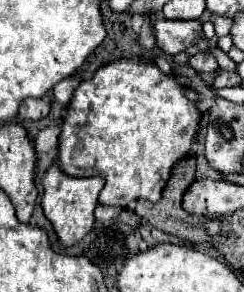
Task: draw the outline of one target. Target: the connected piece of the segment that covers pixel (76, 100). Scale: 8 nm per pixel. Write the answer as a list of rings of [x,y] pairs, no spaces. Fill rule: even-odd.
[[[117,59],[101,67],[93,79],[83,81],[69,103],[59,135],[59,163],[71,177],[105,177],[99,203],[127,207],[135,199],[159,201],[175,163],[187,157],[193,139],[201,129],[203,113],[185,95],[185,85],[173,73],[163,73],[151,59]]]

